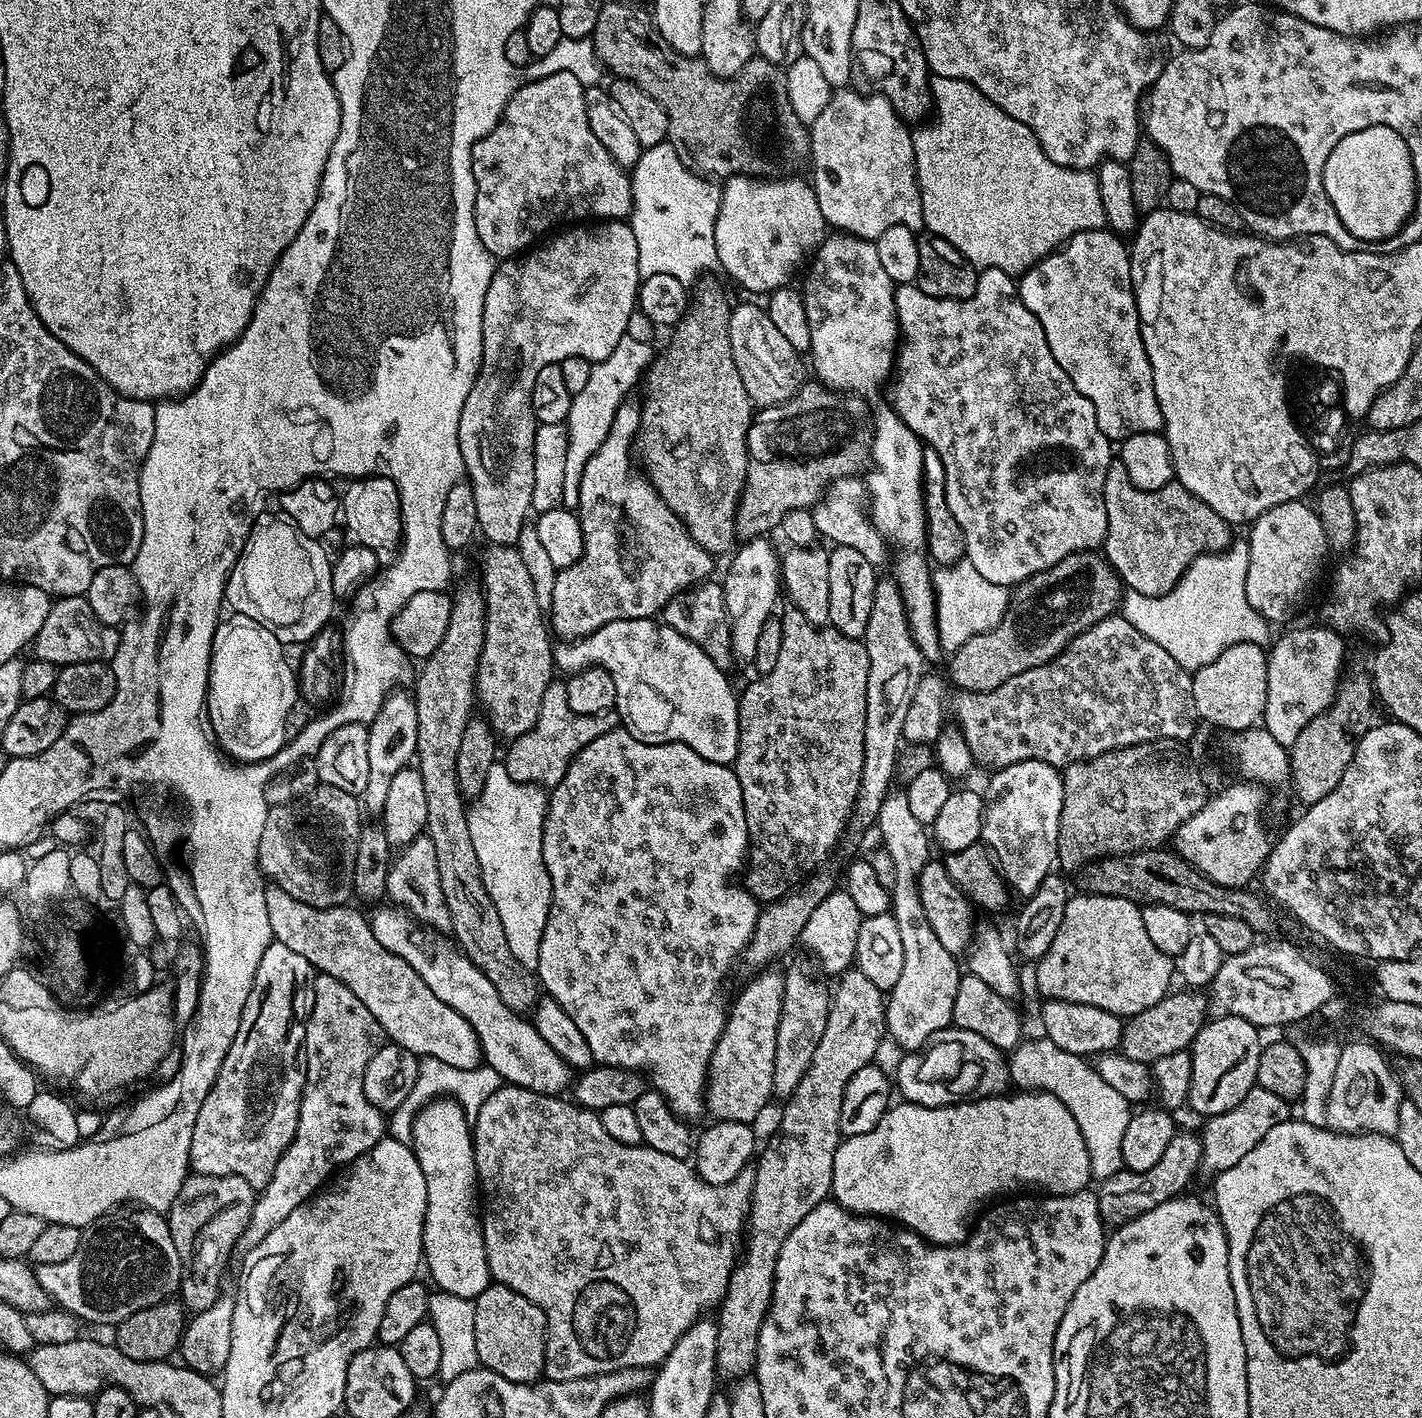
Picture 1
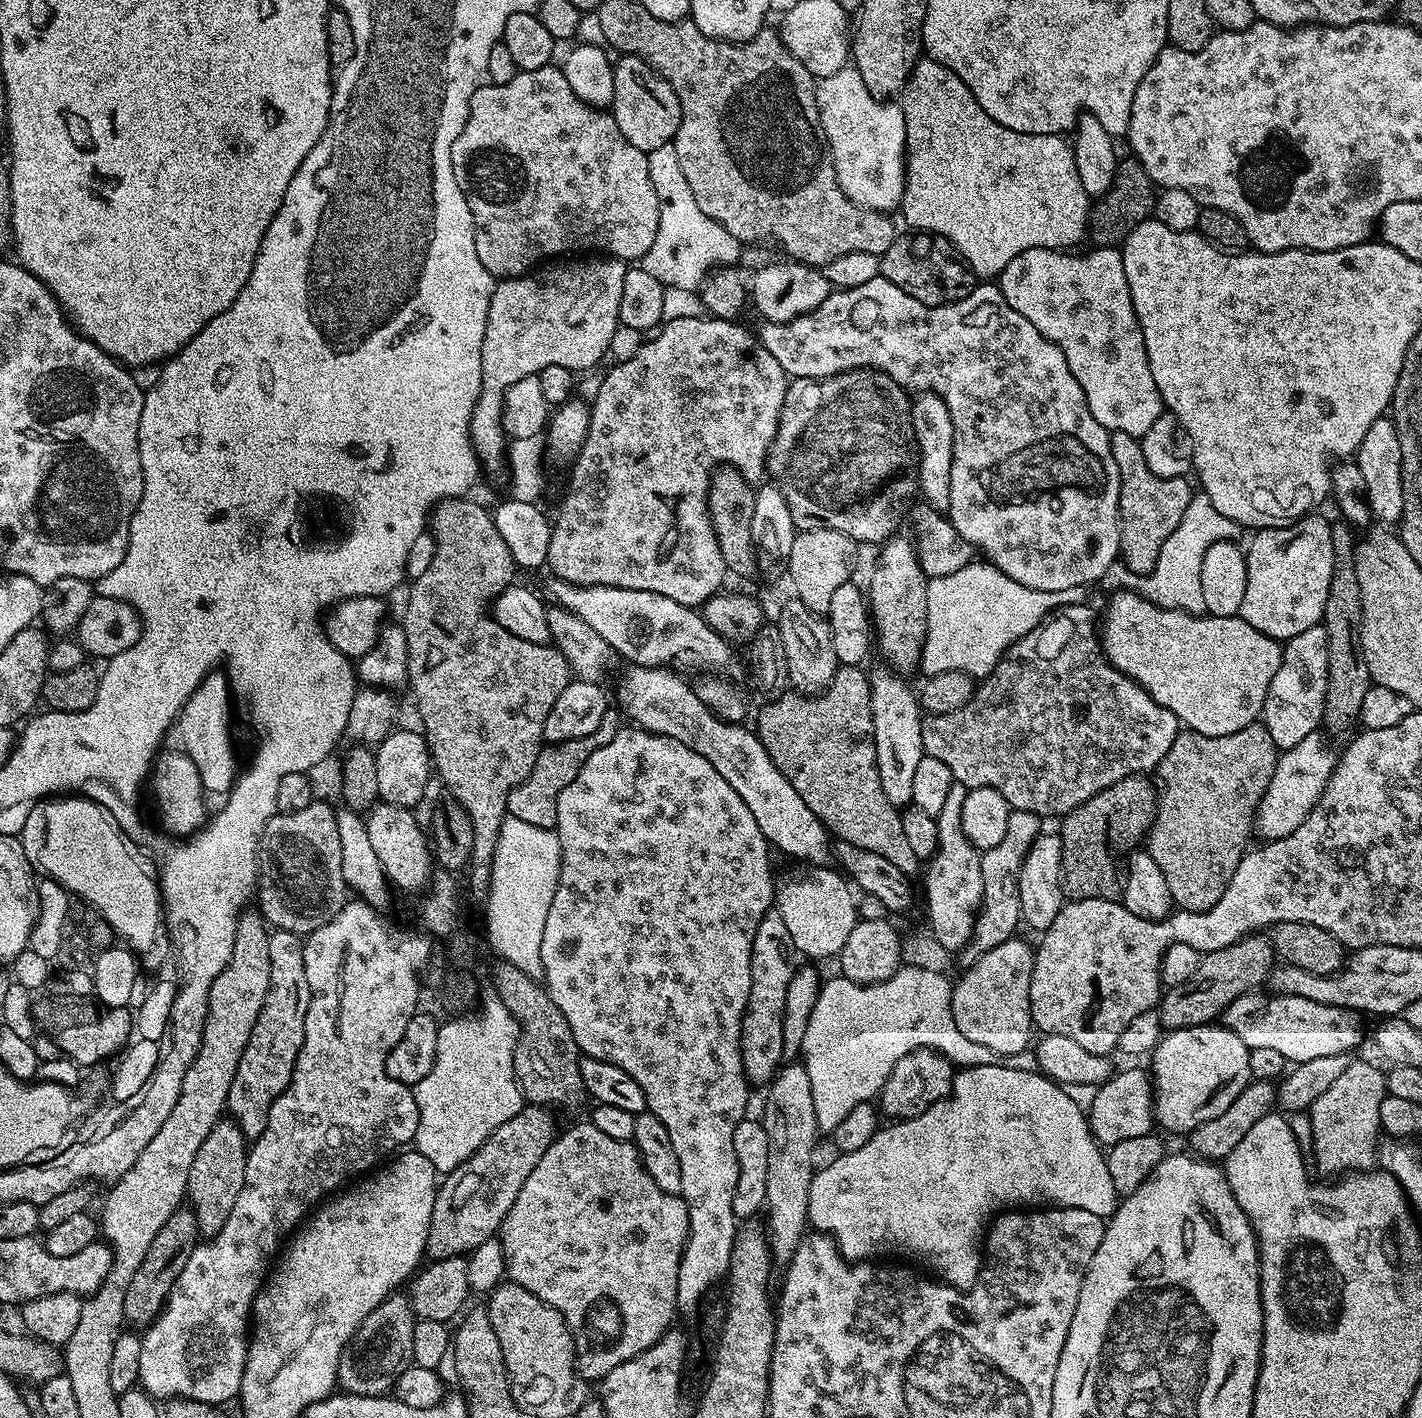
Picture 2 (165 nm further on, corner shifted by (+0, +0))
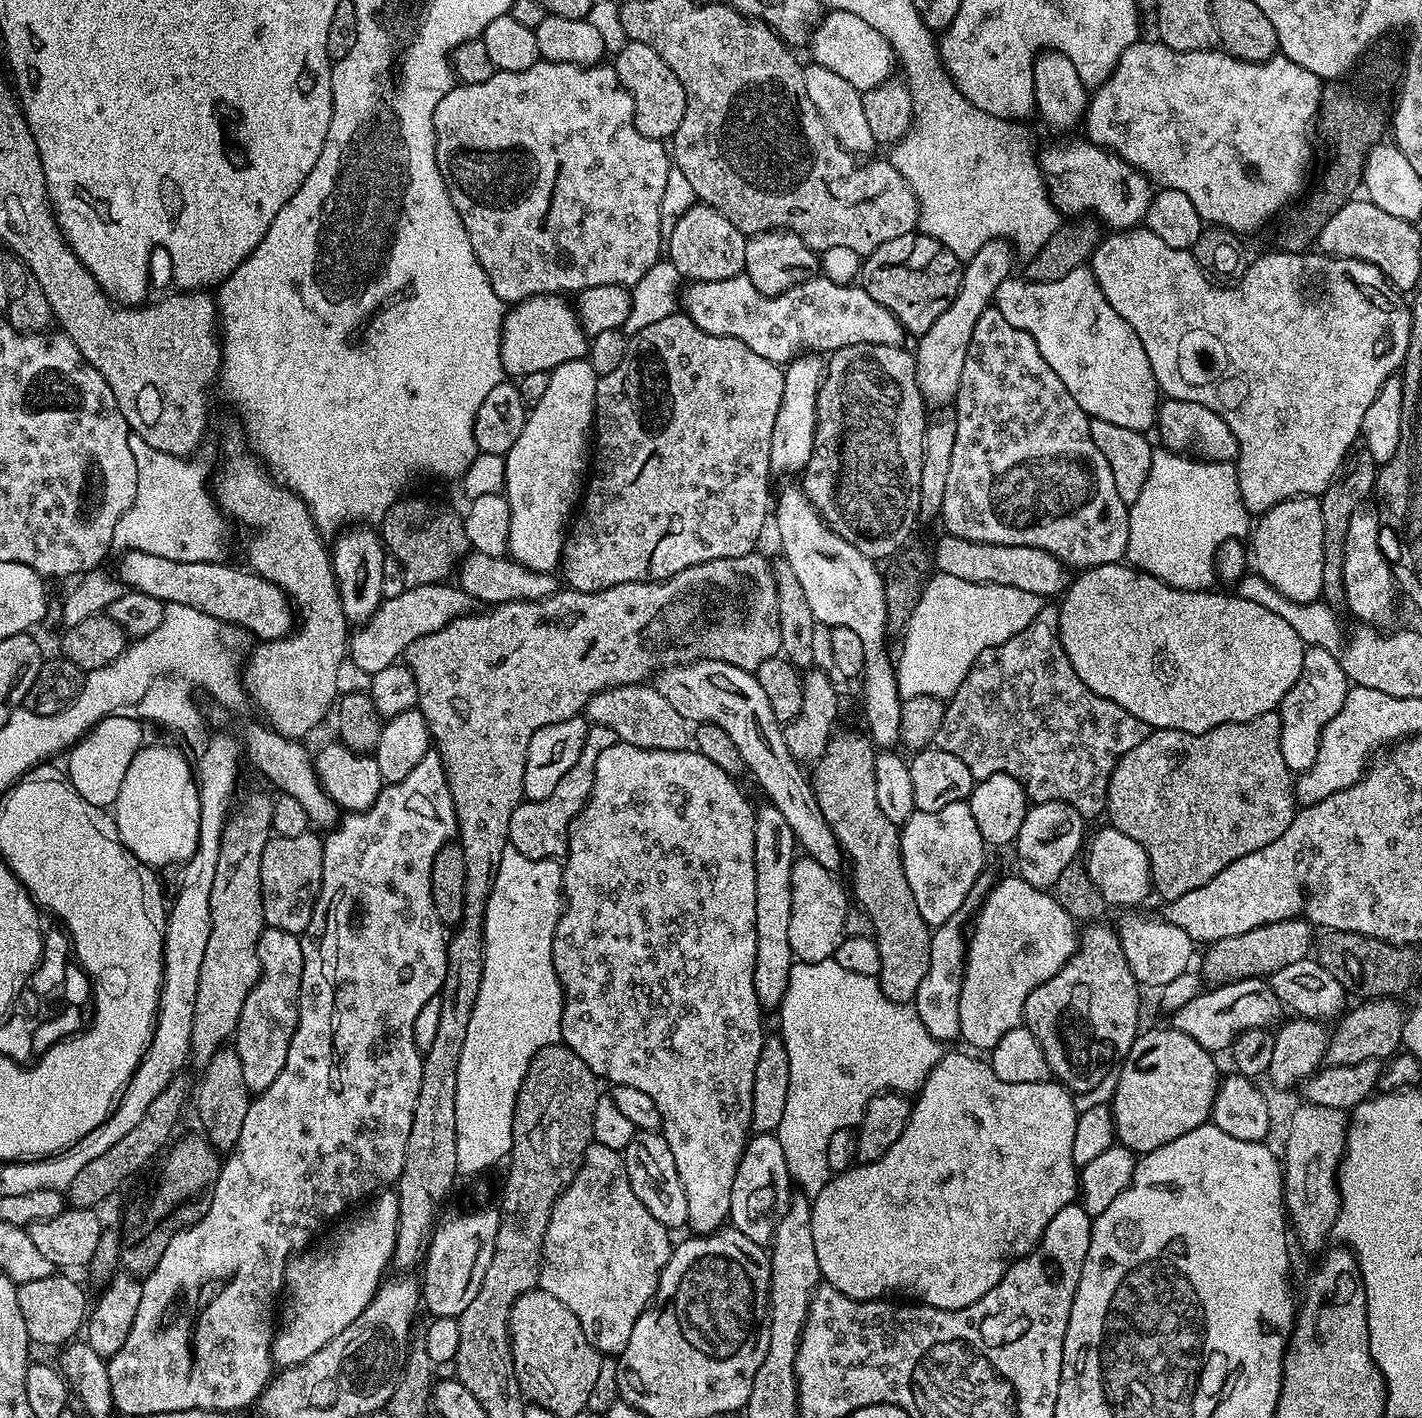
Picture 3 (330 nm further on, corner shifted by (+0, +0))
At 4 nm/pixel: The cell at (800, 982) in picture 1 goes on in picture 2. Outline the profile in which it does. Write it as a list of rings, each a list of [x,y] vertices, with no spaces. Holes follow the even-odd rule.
[[[785,1063],[772,1077],[766,1092],[768,1097],[764,1100],[762,1123],[766,1130],[766,1138],[770,1142],[764,1199],[764,1208],[766,1213],[768,1212],[768,1224],[766,1223],[768,1251],[771,1252],[777,1265],[784,1266],[792,1259],[798,1242],[806,1235],[806,1229],[809,1227],[810,1182],[814,1175],[812,1155],[816,1152],[818,1127],[810,1077],[803,1063]]]

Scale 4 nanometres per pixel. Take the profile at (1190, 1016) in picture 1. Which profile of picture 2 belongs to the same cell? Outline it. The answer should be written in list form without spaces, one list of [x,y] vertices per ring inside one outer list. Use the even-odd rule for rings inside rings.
[[[1252,934],[1226,946],[1222,950],[1214,950],[1201,955],[1198,970],[1190,980],[1178,986],[1168,988],[1161,995],[1158,1005],[1160,1023],[1165,1029],[1193,1028],[1199,1024],[1213,1023],[1223,1017],[1225,1010],[1239,996],[1246,996],[1257,991],[1260,983],[1267,981],[1274,971],[1274,953],[1267,939]]]

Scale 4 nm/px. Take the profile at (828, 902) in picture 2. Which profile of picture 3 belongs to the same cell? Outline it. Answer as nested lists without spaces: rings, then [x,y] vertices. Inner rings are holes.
[[[805,856],[797,857],[791,868],[792,896],[789,939],[792,953],[799,961],[816,963],[833,957],[845,937],[844,924],[850,907],[850,900],[847,889],[845,887],[843,889],[833,876],[835,875],[831,869],[822,867],[820,863]]]

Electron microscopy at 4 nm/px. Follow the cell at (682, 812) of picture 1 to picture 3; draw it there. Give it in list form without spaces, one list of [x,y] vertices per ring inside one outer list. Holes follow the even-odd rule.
[[[617,742],[610,746],[610,750],[602,750],[598,757],[598,766],[594,766],[594,786],[586,806],[572,823],[572,829],[568,831],[568,855],[563,861],[564,870],[564,910],[560,913],[560,921],[554,930],[554,946],[552,957],[554,958],[554,970],[558,974],[558,982],[564,991],[564,1009],[562,1010],[562,1030],[560,1038],[568,1045],[586,1066],[601,1081],[615,1086],[634,1086],[634,1090],[642,1090],[642,1094],[650,1094],[654,1106],[658,1106],[662,1134],[666,1138],[666,1146],[670,1146],[670,1154],[674,1154],[674,1166],[678,1166],[678,1178],[682,1182],[682,1190],[686,1190],[686,1210],[688,1211],[688,1224],[691,1231],[696,1234],[707,1234],[718,1232],[725,1227],[730,1220],[730,1190],[734,1186],[734,1174],[738,1170],[738,1162],[744,1153],[744,1146],[750,1139],[752,1126],[752,1099],[754,1098],[754,1066],[758,1066],[758,1054],[762,1050],[766,1039],[764,1032],[764,1020],[762,1009],[758,1002],[758,994],[754,994],[754,958],[756,957],[756,915],[754,914],[754,822],[756,821],[756,808],[754,804],[744,797],[742,789],[736,785],[737,781],[724,770],[714,766],[710,758],[702,753],[688,748],[678,750],[654,750],[653,748],[639,748],[633,744]]]

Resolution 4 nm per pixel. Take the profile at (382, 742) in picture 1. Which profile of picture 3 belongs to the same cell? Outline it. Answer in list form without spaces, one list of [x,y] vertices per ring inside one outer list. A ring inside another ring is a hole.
[[[352,526],[341,531],[336,538],[336,545],[334,543],[331,545],[330,555],[332,569],[336,575],[336,585],[340,591],[342,610],[349,625],[359,626],[367,622],[385,601],[383,562],[386,557],[386,549],[377,529],[372,526]]]

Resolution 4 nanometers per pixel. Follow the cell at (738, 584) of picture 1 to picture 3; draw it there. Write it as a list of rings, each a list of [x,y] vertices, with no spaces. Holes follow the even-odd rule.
[[[801,354],[784,368],[782,406],[774,418],[774,434],[770,434],[770,469],[776,472],[803,473],[814,450],[816,433],[816,399],[826,364],[819,355]]]

